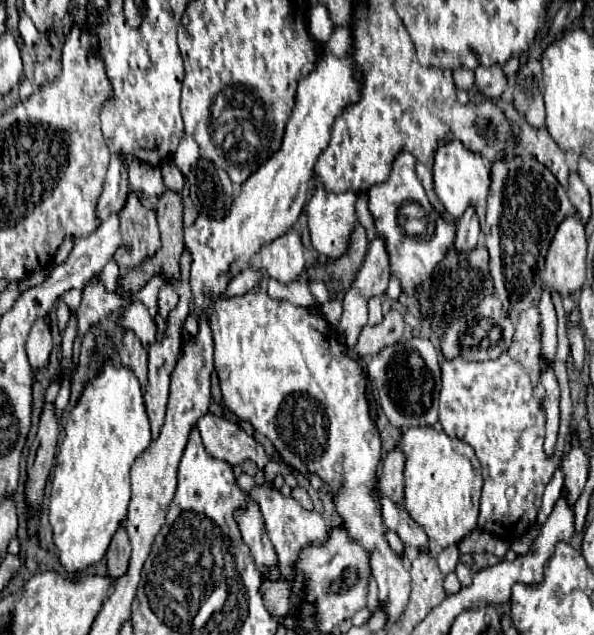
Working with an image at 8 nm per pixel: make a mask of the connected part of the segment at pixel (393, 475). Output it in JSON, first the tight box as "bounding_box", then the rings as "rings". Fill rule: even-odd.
{"bounding_box":[379,447,403,505],"rings":[[[395,447],[383,461],[383,475],[379,477],[379,491],[397,505],[403,501],[403,465],[403,451]]]}

